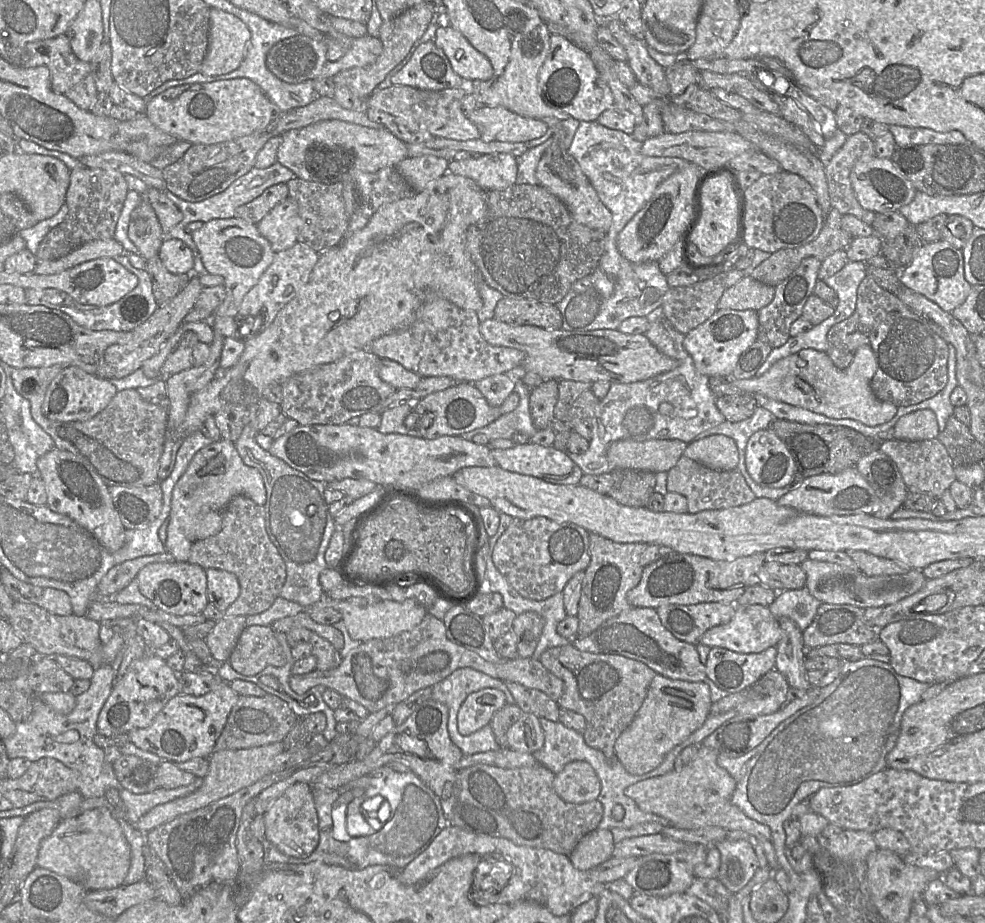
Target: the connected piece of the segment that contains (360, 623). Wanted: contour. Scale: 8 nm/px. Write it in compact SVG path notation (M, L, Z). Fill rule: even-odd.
M323 593L319 601L312 604L313 609L334 608L342 614L342 619L353 640L367 642L371 639L389 638L417 626L427 614L427 609L414 599L402 602L383 599L367 606L357 606L346 600L335 600Z

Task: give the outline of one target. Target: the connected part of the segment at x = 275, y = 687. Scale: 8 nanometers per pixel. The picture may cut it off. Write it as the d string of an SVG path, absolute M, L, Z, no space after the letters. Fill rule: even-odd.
M275 632L275 634L281 646L283 657L285 658L285 664L283 666L281 667L267 666L256 675L248 676L248 675L243 675L243 674L238 673L230 666L228 662L224 662L222 667L218 671L215 671L215 672L219 675L219 677L222 680L228 683L236 679L255 683L260 688L262 688L267 694L277 696L281 698L282 700L284 700L285 702L287 702L289 707L298 717L305 717L309 714L313 714L316 712L323 712L326 716L326 727L323 731L323 736L328 742L330 742L337 735L337 732L335 730L337 722L335 721L333 710L324 702L323 697L322 697L326 687L323 685L317 685L310 688L304 694L297 694L290 688L289 679L292 676L291 668L295 660L291 655L291 647L288 645L287 640L286 640L286 633ZM310 695L315 696L317 700L316 705L305 704L305 699L309 697Z

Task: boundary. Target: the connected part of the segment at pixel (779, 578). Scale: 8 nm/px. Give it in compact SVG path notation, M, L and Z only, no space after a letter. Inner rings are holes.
M764 563L756 575L756 583L781 592L805 588L806 574L800 565Z

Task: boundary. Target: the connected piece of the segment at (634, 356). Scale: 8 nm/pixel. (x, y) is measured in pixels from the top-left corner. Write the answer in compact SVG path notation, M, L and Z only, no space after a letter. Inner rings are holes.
M495 318L480 323L480 333L493 346L512 347L525 353L521 369L539 375L543 381L573 380L594 383L609 381L633 383L643 381L675 369L679 362L661 353L645 334L624 334L617 329L586 330L546 330L533 325L512 326Z

